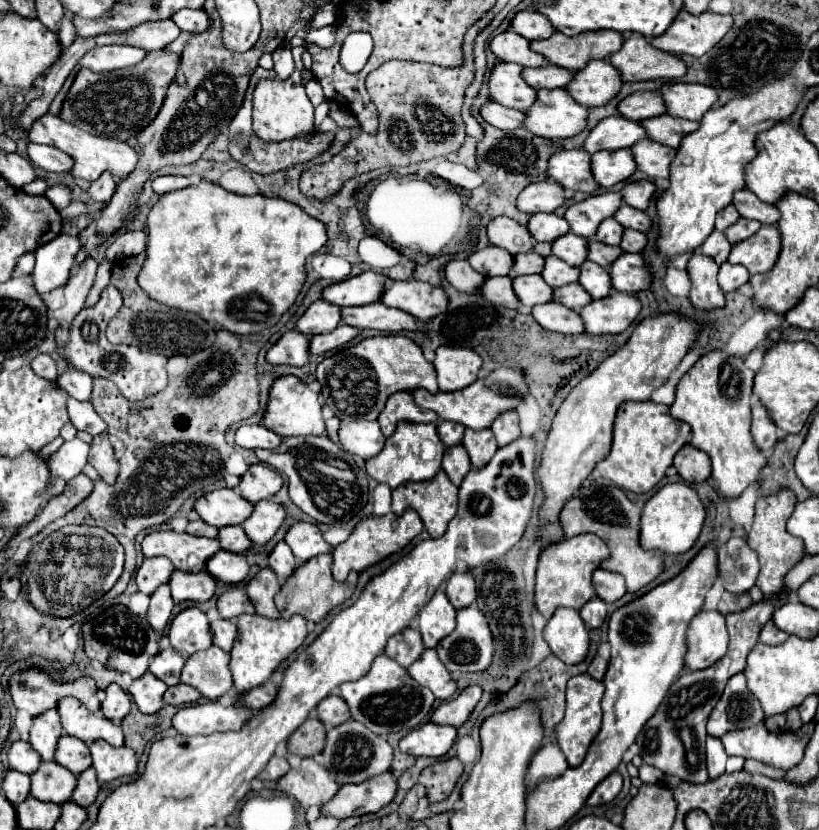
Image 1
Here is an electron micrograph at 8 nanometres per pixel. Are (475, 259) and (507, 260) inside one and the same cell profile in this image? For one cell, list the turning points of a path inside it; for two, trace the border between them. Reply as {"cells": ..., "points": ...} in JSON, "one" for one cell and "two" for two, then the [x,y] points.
{"cells":"one","points":[[491,255]]}

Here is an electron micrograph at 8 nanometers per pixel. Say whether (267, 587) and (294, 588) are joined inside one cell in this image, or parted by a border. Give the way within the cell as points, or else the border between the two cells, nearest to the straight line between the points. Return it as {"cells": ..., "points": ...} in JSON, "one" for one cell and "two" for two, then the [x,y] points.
{"cells":"two","points":[[280,618],[280,613],[277,609],[277,606],[275,605],[274,598],[277,596],[277,593],[281,590],[282,583]]}

